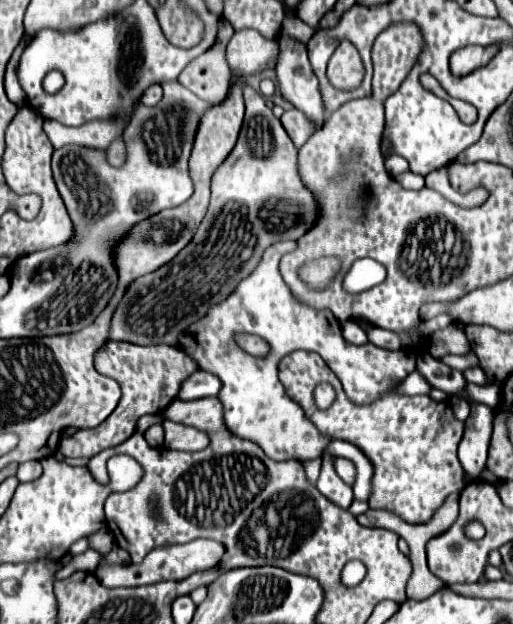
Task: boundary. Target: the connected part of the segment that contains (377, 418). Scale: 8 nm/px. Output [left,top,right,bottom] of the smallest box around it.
[278,352,465,522]

